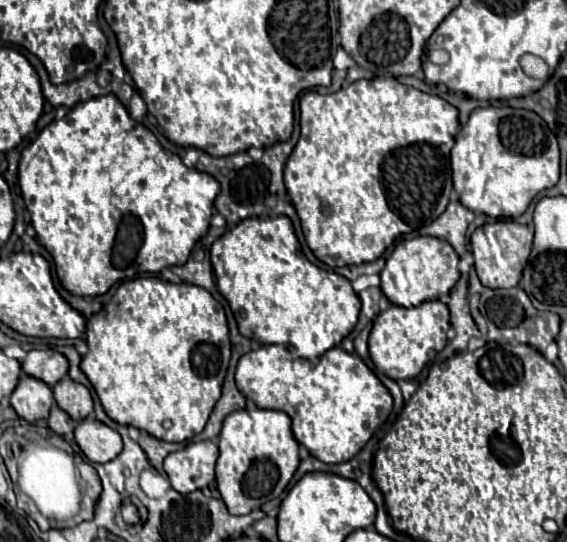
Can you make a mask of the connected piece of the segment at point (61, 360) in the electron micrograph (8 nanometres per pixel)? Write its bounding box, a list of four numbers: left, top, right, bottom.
[21,350,69,386]

